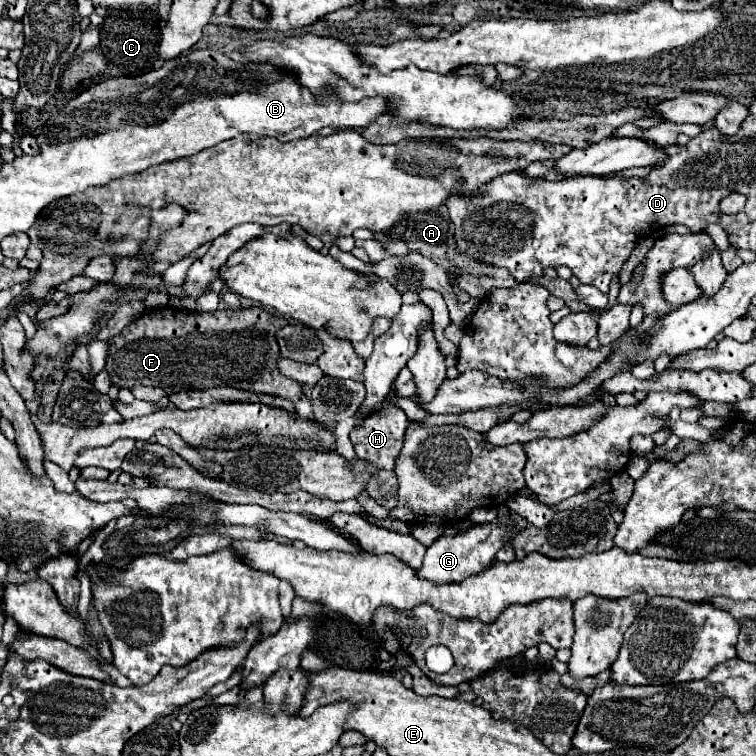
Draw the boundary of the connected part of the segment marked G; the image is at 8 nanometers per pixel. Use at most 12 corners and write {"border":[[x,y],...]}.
{"border":[[498,520],[428,546],[416,576],[456,584],[494,562],[512,528]]}

